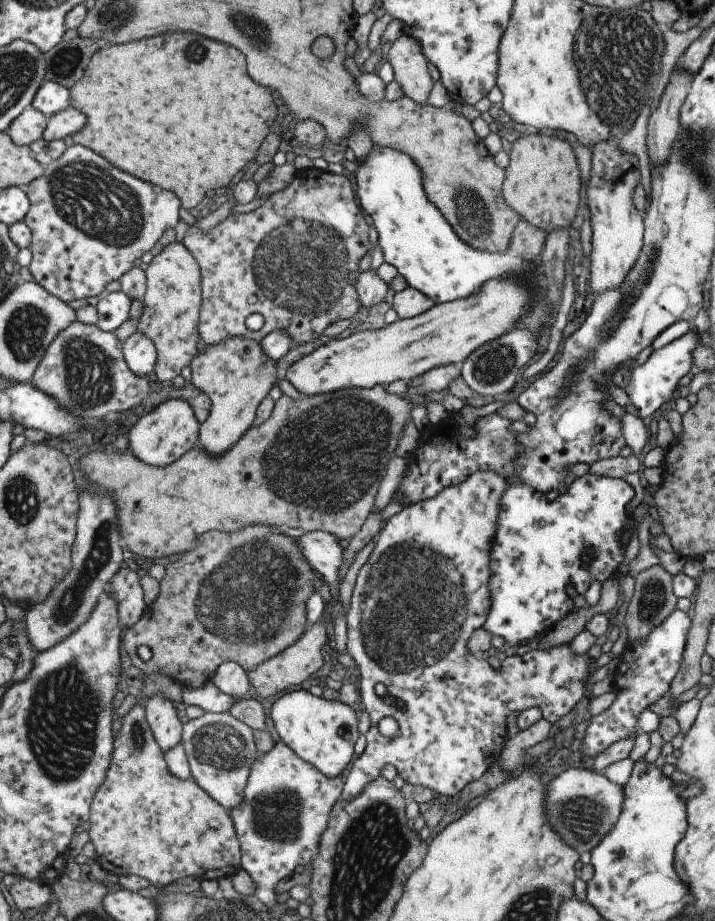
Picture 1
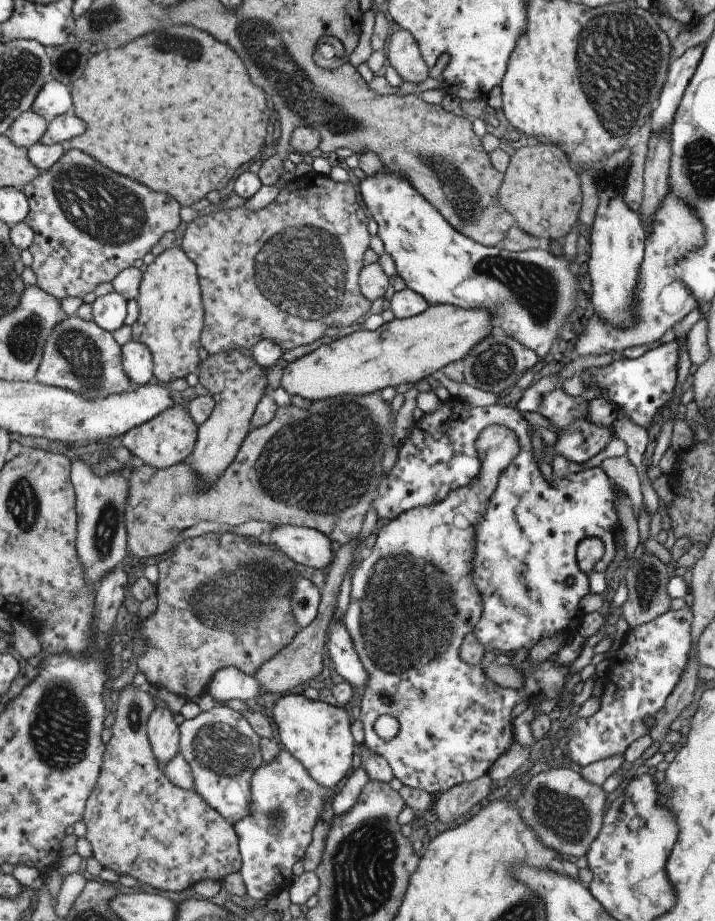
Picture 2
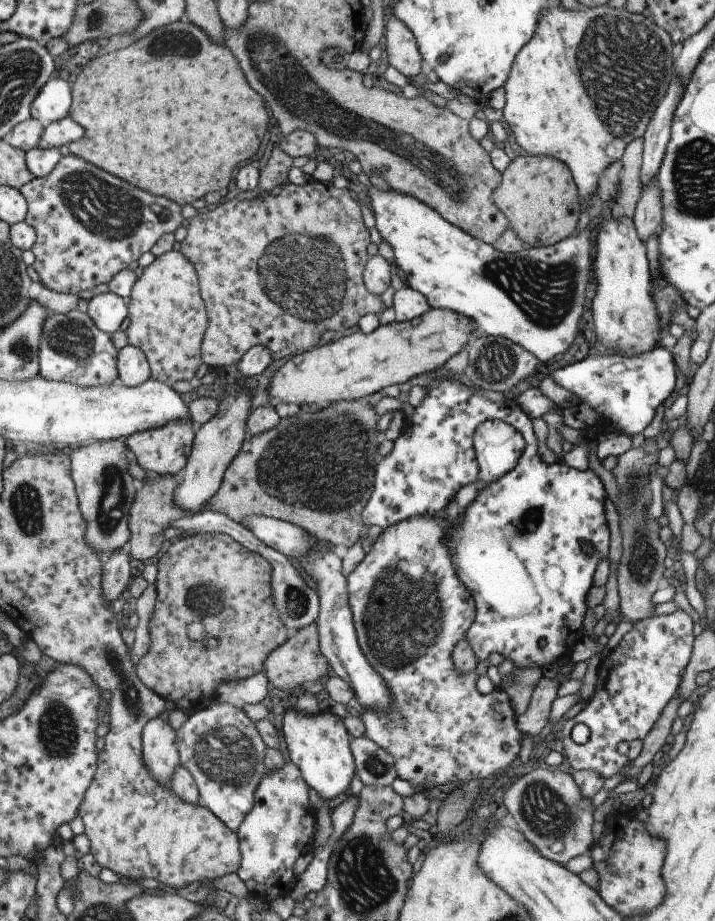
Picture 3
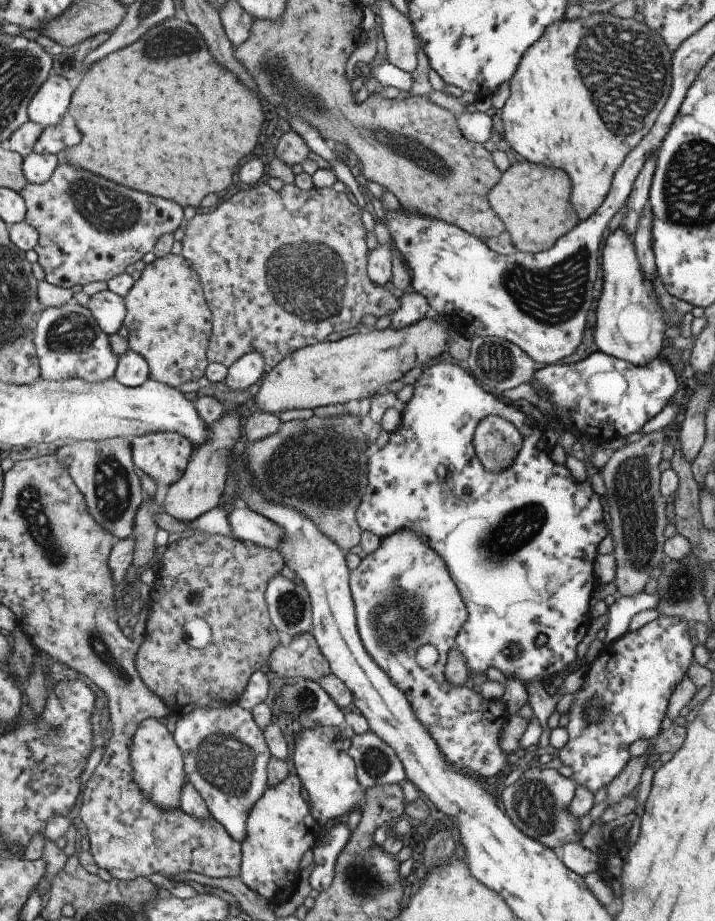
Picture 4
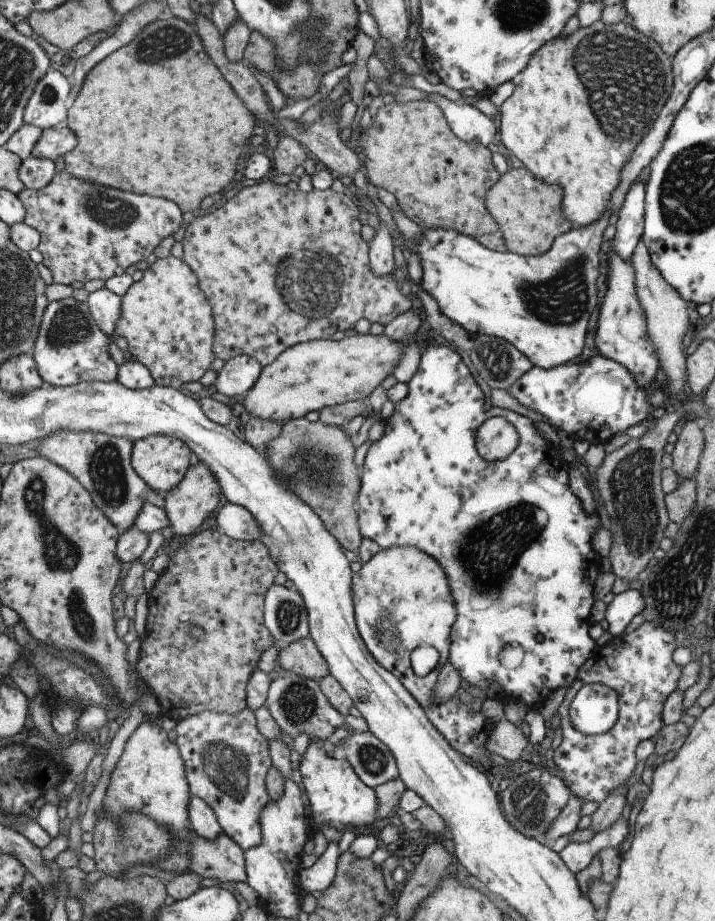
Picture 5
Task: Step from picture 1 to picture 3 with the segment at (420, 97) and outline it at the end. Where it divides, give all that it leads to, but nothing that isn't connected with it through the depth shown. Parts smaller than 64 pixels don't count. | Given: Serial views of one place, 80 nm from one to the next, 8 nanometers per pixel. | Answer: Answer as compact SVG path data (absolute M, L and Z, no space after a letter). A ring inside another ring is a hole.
M388 14L385 16L385 52L387 54L388 65L393 66L397 72L406 76L407 79L413 79L415 75L419 74L423 68L423 61L421 60L415 37L412 32L396 17Z

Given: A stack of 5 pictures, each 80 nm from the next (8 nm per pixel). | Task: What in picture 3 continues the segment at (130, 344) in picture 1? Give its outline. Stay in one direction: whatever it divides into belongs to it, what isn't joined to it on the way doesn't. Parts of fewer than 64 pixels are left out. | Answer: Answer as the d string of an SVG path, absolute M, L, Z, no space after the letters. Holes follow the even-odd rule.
M125 345L116 356L117 380L122 385L134 387L150 378L150 368L143 351L133 345Z

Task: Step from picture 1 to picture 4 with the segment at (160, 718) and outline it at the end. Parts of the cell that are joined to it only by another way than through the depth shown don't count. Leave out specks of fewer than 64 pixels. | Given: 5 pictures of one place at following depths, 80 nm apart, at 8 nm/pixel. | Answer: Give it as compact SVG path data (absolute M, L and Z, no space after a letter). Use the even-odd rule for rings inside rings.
M157 719L142 720L133 733L129 758L132 779L140 791L160 809L177 809L180 792L185 782L182 752L165 725Z

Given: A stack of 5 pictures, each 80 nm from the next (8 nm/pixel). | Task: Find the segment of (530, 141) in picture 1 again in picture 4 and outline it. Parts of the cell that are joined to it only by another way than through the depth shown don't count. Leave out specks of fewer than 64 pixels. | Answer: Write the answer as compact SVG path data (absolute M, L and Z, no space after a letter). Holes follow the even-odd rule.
M529 161L515 162L500 173L497 184L489 189L487 200L508 232L515 251L547 250L579 222L569 200L571 185L568 176L558 168L541 167Z

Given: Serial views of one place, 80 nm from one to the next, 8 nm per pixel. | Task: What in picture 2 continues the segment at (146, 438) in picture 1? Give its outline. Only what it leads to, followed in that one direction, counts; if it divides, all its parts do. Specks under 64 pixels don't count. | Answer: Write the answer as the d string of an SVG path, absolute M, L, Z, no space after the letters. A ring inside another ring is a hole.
M173 404L165 412L139 424L137 428L125 432L121 436L121 446L127 448L133 456L137 456L141 462L155 466L155 468L167 468L177 462L183 462L191 455L193 444L195 444L197 426L189 417L187 410L179 404Z

